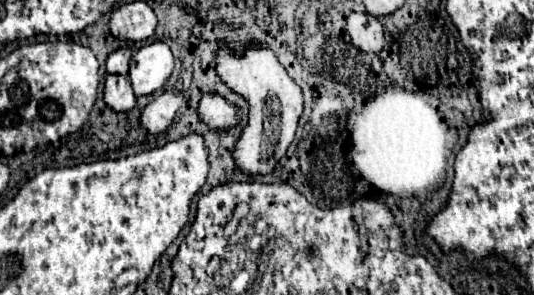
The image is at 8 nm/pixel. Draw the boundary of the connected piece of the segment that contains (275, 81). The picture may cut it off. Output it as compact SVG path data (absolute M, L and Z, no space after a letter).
M222 48L218 52L216 72L234 92L244 96L250 104L248 126L242 130L234 150L234 160L238 168L242 168L248 174L272 172L278 160L286 154L290 142L294 140L294 132L302 116L302 90L286 74L284 66L268 48L248 48L244 56L236 56L234 52Z

